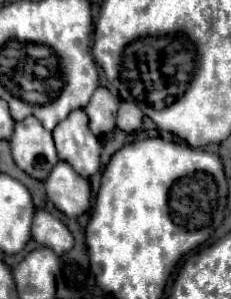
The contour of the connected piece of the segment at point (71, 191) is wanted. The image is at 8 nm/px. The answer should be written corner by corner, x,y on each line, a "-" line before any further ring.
58,161
44,181
46,195
58,211
68,217
78,217
90,207
90,183
86,177
76,175
72,167

